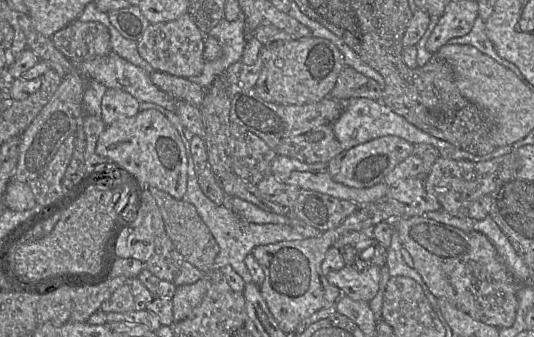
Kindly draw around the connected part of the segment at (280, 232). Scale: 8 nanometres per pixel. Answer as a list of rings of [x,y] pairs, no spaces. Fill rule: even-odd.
[[[140,102],[139,110],[141,111],[145,109],[155,109],[161,112],[173,124],[173,126],[176,128],[180,135],[187,156],[187,187],[182,199],[185,202],[191,203],[196,208],[199,217],[208,227],[209,231],[211,232],[212,236],[214,237],[219,246],[219,253],[217,254],[214,261],[214,269],[220,269],[227,265],[230,265],[235,270],[235,272],[243,278],[245,283],[253,282],[252,276],[244,262],[245,257],[251,253],[253,248],[260,245],[278,243],[281,241],[306,239],[296,233],[289,225],[271,223],[250,223],[242,220],[237,215],[235,215],[227,204],[217,205],[212,202],[207,196],[204,195],[197,182],[197,174],[195,173],[194,163],[189,145],[190,142],[185,137],[183,131],[184,127],[181,124],[178,116],[175,114],[174,111],[168,110],[160,105],[148,102]]]

